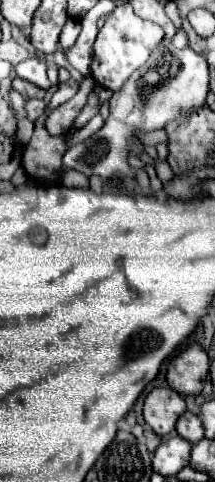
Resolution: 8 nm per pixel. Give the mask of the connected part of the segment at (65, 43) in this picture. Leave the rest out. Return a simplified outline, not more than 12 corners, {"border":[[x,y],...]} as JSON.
{"border":[[67,19],[59,37],[59,47],[69,51],[77,41],[81,27]]}

